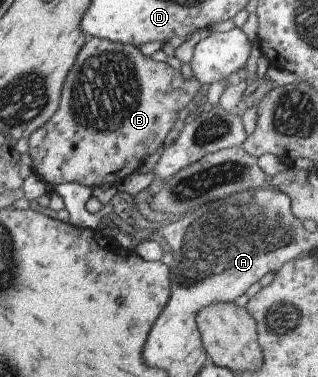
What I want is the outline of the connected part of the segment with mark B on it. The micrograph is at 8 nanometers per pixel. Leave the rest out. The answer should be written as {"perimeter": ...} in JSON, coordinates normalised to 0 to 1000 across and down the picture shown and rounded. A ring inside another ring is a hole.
{"perimeter":[[[277,98],[201,210],[176,294],[88,363],[97,448],[151,491],[239,483],[280,499],[327,488],[368,496],[399,464],[443,440],[465,411],[509,387],[566,289],[607,273],[642,236],[616,207],[575,210],[566,188],[538,183],[522,164],[453,149],[428,122]]]}

